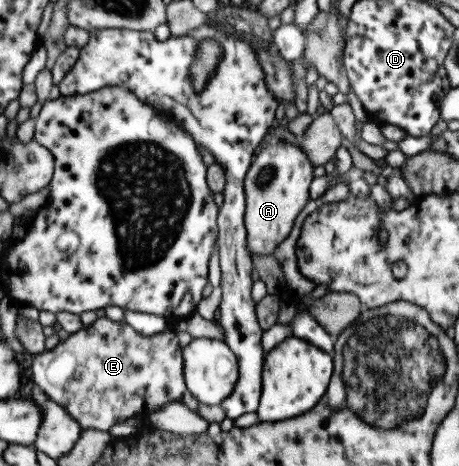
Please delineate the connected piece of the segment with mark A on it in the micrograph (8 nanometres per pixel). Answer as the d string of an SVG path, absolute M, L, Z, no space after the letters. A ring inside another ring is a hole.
M295 138L284 144L268 145L255 155L244 180L244 225L249 257L273 255L275 247L285 241L293 229L297 215L309 203L313 173L314 163L311 163L306 151L297 144Z

